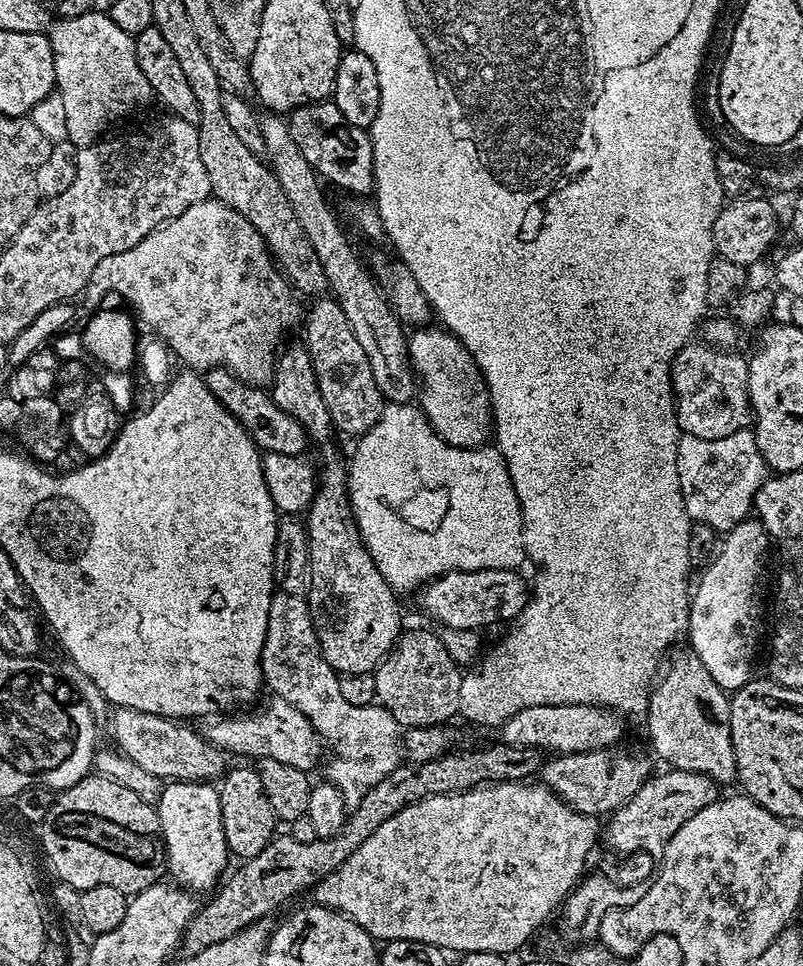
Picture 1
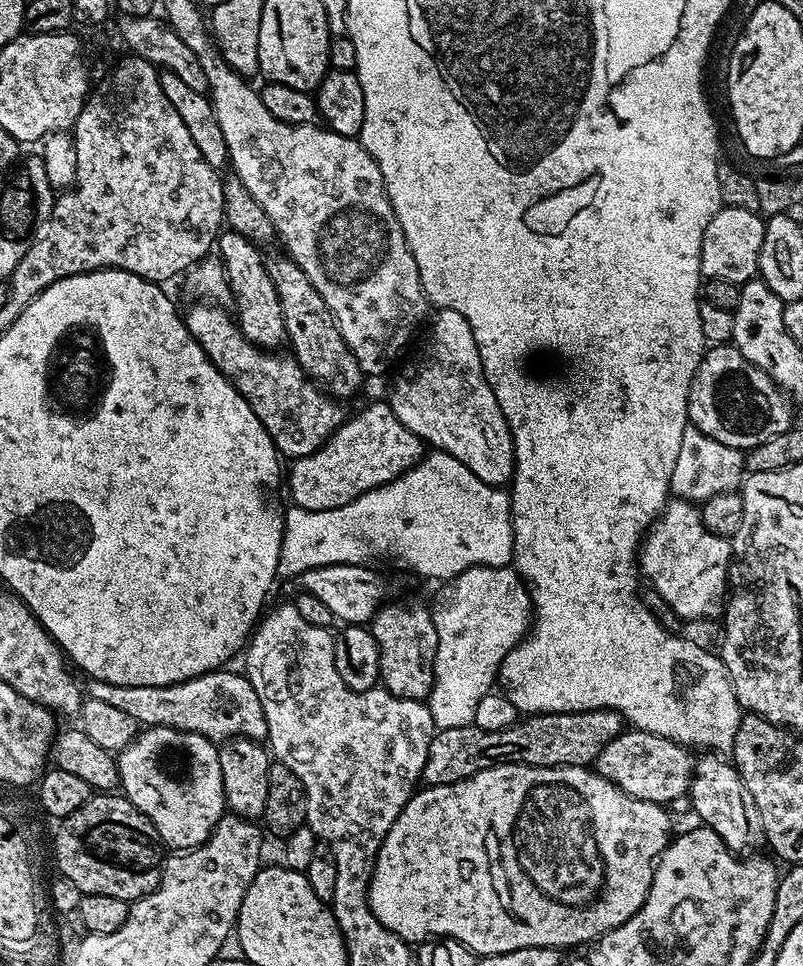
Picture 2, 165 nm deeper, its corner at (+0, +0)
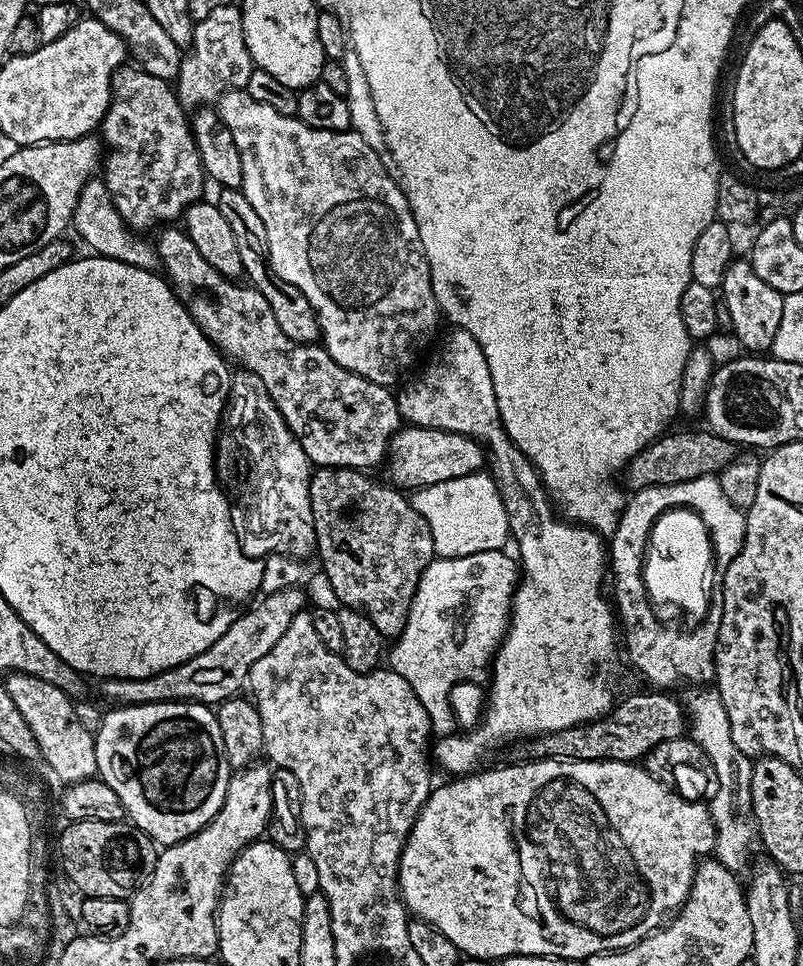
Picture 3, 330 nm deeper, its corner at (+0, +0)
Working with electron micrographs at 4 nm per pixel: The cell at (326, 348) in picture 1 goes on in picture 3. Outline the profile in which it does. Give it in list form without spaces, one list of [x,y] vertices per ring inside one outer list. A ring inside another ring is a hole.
[[[220,188],[218,194],[220,194],[220,197],[215,197],[214,203],[218,206],[218,210],[222,210],[226,222],[230,222],[230,230],[234,233],[234,238],[238,242],[238,255],[242,257],[244,276],[250,281],[252,287],[260,291],[262,298],[266,298],[266,302],[270,302],[270,310],[274,310],[274,319],[278,321],[278,326],[282,326],[282,334],[286,334],[286,338],[290,338],[299,344],[317,343],[321,339],[321,335],[320,323],[316,317],[314,306],[310,306],[306,294],[302,294],[302,290],[298,290],[298,286],[290,286],[290,282],[286,282],[286,278],[278,278],[278,274],[268,263],[265,253],[261,251],[268,247],[266,226],[262,226],[262,218],[258,218],[254,206],[250,206],[250,202],[246,202],[246,194],[240,188]]]

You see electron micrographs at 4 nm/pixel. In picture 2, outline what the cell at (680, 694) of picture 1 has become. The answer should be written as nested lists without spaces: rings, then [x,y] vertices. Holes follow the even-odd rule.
[[[719,755],[701,756],[704,757],[695,761],[690,789],[690,801],[692,800],[693,810],[700,815],[699,823],[714,830],[714,834],[718,834],[718,838],[722,838],[724,845],[732,852],[744,854],[749,850],[759,849],[756,847],[765,843],[762,818],[750,790],[746,790],[746,782],[742,782],[740,771],[736,769],[735,763]]]

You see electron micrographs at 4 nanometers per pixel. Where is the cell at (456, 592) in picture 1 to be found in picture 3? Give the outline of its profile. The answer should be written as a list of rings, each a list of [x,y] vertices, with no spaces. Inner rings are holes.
[[[289,586],[261,595],[260,601],[257,599],[251,607],[241,611],[230,630],[226,630],[226,634],[222,634],[222,638],[218,638],[218,642],[210,646],[210,650],[202,650],[202,654],[190,658],[190,662],[182,662],[170,670],[162,670],[146,678],[103,677],[99,681],[101,694],[116,700],[112,702],[124,704],[190,700],[193,704],[218,706],[223,700],[232,699],[241,691],[240,687],[243,689],[247,685],[254,662],[258,662],[258,658],[263,658],[265,654],[270,654],[270,650],[274,650],[274,642],[278,642],[278,638],[286,634],[290,622],[294,622],[296,615],[305,611],[302,589],[300,586]]]

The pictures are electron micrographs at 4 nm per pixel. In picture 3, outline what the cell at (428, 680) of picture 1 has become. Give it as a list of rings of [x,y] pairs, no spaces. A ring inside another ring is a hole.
[[[316,468],[311,473],[309,482],[310,508],[313,511],[313,530],[316,531],[315,551],[320,554],[320,564],[324,567],[324,576],[328,579],[328,584],[332,587],[332,592],[341,601],[345,608],[354,608],[357,612],[363,612],[374,622],[374,626],[385,638],[395,638],[400,635],[400,631],[406,626],[406,618],[410,614],[410,606],[414,594],[418,590],[418,582],[426,570],[426,566],[434,559],[434,538],[430,534],[430,526],[426,526],[426,518],[418,514],[418,510],[412,508],[411,499],[401,489],[391,483],[383,482],[379,484],[376,480],[371,480],[371,475],[355,468]]]

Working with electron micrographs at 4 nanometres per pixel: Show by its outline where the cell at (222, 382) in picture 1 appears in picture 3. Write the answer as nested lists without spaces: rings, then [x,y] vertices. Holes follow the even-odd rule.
[[[164,226],[159,229],[160,237],[154,240],[156,253],[160,255],[163,273],[170,281],[175,293],[184,303],[184,307],[194,318],[194,322],[204,332],[210,343],[215,344],[221,353],[233,365],[243,371],[250,372],[259,378],[266,394],[274,402],[286,422],[286,426],[296,436],[304,449],[310,465],[316,468],[355,468],[372,470],[385,463],[388,455],[388,443],[392,435],[400,431],[402,417],[396,397],[391,387],[375,384],[334,362],[327,348],[319,343],[299,344],[286,334],[282,334],[282,326],[274,319],[274,310],[270,310],[270,302],[262,298],[262,294],[248,282],[237,282],[223,276],[206,258],[202,258],[198,246],[190,242],[187,232],[180,226]]]

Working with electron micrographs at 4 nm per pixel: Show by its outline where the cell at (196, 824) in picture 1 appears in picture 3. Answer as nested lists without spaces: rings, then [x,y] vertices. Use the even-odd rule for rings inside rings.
[[[171,700],[170,702],[154,702],[153,704],[124,704],[116,706],[113,712],[105,711],[102,716],[102,723],[96,729],[96,770],[99,779],[104,781],[109,792],[118,794],[118,798],[124,807],[124,815],[137,828],[141,828],[151,840],[156,841],[157,845],[167,846],[177,844],[186,838],[190,838],[198,830],[218,814],[222,802],[226,798],[226,786],[228,779],[232,777],[233,769],[228,767],[228,759],[224,753],[224,743],[222,742],[222,730],[216,717],[215,711],[207,704],[193,704],[190,700]]]

